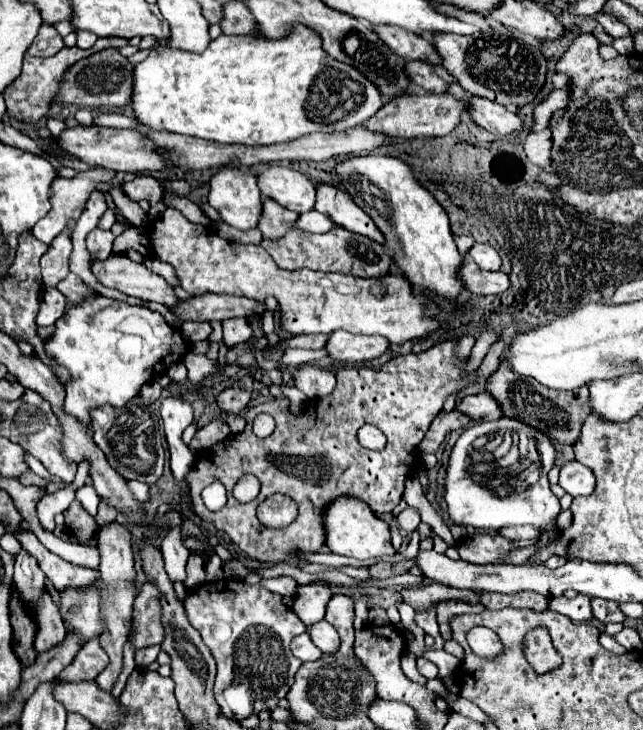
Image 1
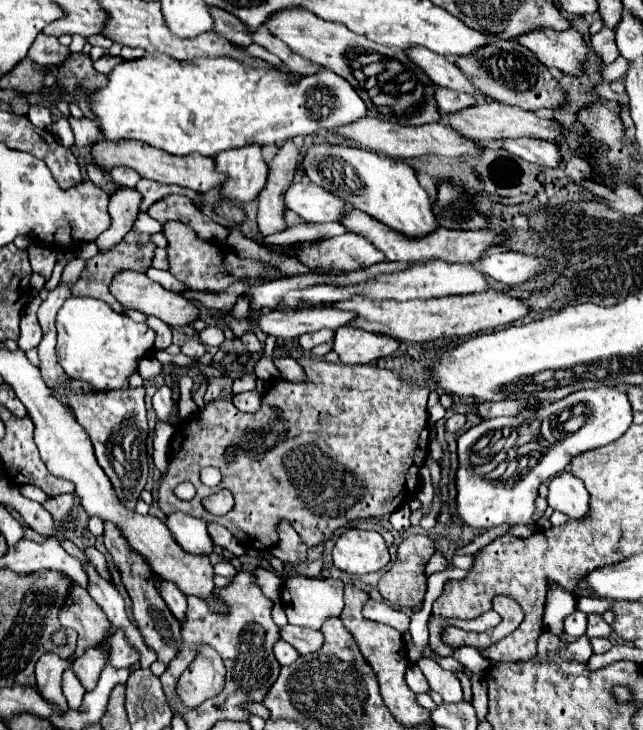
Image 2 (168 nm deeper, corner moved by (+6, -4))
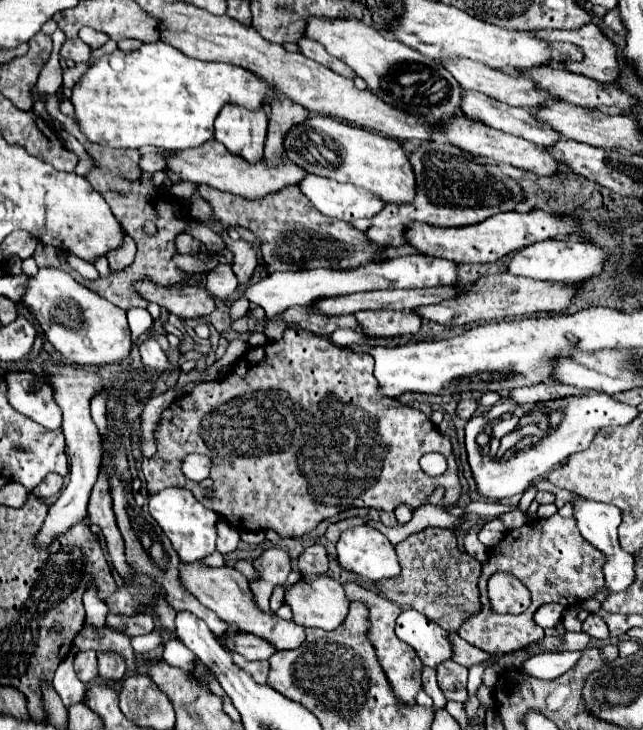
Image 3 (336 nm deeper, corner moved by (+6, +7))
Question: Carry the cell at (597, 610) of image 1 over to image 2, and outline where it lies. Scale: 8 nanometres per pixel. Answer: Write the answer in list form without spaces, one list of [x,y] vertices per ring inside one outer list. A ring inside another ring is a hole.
[[[588,614],[586,636],[602,636],[602,638],[608,638],[610,636],[610,624],[604,622],[602,616],[598,614]]]

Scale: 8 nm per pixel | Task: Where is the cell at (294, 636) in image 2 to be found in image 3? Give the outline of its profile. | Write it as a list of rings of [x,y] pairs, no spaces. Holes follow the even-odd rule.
[[[200,561],[192,565],[180,565],[180,577],[184,579],[186,589],[208,609],[212,609],[222,621],[228,621],[242,633],[256,635],[264,641],[268,641],[276,651],[286,651],[286,649],[296,649],[304,641],[304,627],[296,625],[294,621],[284,621],[276,617],[274,613],[264,613],[256,605],[252,597],[252,589],[248,585],[248,579],[238,573],[234,567],[204,567]]]

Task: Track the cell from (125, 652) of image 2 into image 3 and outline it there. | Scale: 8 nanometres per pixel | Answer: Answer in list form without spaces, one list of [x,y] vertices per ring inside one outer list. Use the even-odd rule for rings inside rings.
[[[112,653],[98,655],[98,675],[108,683],[120,683],[126,677],[126,665],[120,657],[112,657]]]

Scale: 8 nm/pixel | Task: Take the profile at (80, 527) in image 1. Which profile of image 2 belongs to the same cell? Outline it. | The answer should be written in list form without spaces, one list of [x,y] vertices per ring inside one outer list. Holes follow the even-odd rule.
[[[64,494],[64,496],[56,496],[56,498],[50,498],[48,502],[42,504],[50,514],[52,518],[62,524],[64,520],[70,518],[72,514],[72,508],[74,508],[74,494]]]

